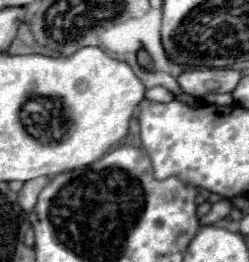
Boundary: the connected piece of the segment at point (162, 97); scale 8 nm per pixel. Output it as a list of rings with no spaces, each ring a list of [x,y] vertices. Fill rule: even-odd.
[[[161,86],[148,89],[145,98],[154,103],[168,103],[174,100],[174,96]]]

